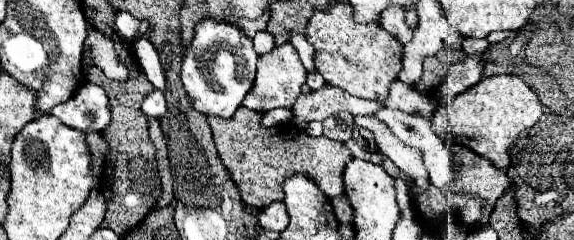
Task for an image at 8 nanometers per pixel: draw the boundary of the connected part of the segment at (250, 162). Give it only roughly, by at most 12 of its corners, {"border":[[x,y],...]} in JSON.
{"border":[[239,106],[209,118],[245,206],[283,200],[303,172],[343,194],[351,152],[291,122],[259,124]]}

